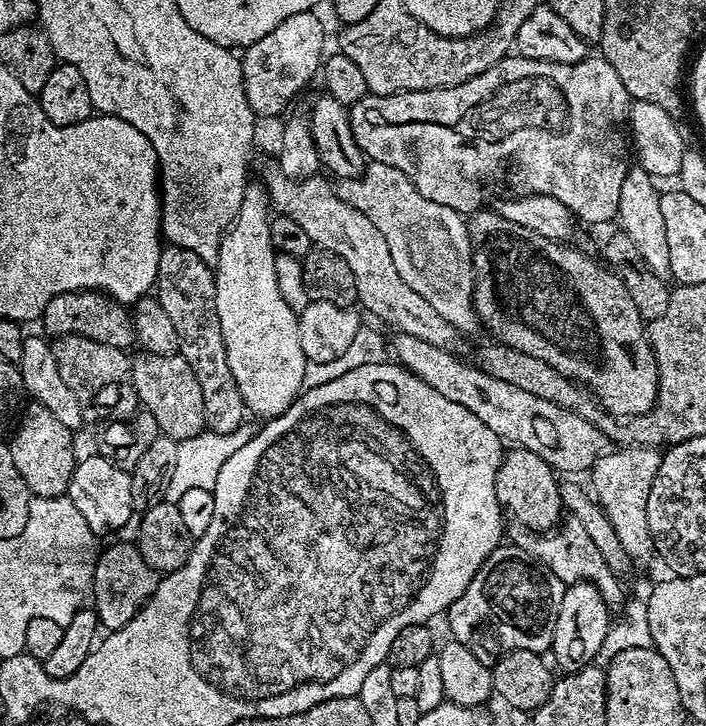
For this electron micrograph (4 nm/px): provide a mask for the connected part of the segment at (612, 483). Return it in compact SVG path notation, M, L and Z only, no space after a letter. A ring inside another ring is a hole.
M638 444L616 446L605 451L590 470L590 488L594 499L600 504L601 510L605 512L606 518L614 528L618 541L622 542L623 549L636 566L646 563L654 556L650 522L646 522L646 498L650 498L650 486L654 486L661 455L659 448L647 448Z

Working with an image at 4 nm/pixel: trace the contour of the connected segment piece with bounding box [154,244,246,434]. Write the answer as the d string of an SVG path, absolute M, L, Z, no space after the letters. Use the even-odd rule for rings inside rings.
M168 244L161 247L158 258L158 274L154 285L157 302L166 310L178 329L179 355L186 358L198 386L202 386L202 406L207 431L228 434L245 423L244 399L230 374L230 362L226 362L226 342L222 338L222 322L218 322L216 309L216 273L194 250Z

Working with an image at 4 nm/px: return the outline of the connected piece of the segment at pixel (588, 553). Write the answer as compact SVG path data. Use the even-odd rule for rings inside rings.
M573 518L565 519L547 534L529 532L528 529L519 526L513 529L511 543L517 548L526 550L526 554L530 554L542 566L549 568L565 586L581 582L593 584L612 610L616 610L620 603L621 605L625 603L624 592L620 589L621 577L610 570L605 559L602 558L601 551L594 546L593 539L586 534L581 522Z

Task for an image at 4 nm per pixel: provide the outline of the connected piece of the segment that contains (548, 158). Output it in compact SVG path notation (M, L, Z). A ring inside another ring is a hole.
M509 54L500 60L490 70L470 78L470 82L462 82L458 86L449 88L435 88L434 90L422 90L421 92L399 92L393 96L364 96L358 102L354 102L348 108L348 124L352 128L354 138L358 146L363 150L369 161L386 166L394 166L414 182L418 194L422 198L430 198L430 202L438 202L438 206L450 206L450 210L461 214L479 212L485 207L484 192L480 189L480 183L487 176L495 172L508 172L508 180L517 184L517 189L528 194L549 196L558 198L568 207L577 221L585 220L588 224L604 224L607 220L615 221L618 216L618 194L622 194L622 178L626 178L630 167L630 140L626 135L628 123L628 109L630 97L626 86L622 86L622 78L614 74L614 66L604 60L603 55L589 54L582 62L573 64L559 64L558 62L542 62L531 60L519 54Z

